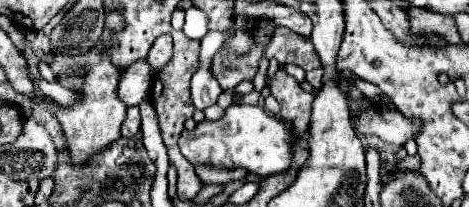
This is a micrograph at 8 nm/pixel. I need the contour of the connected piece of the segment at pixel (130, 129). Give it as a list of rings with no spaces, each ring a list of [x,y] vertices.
[[[129,106],[127,108],[127,116],[121,124],[121,136],[125,138],[131,138],[139,132],[139,126],[141,126],[141,114],[139,114],[139,106]]]

